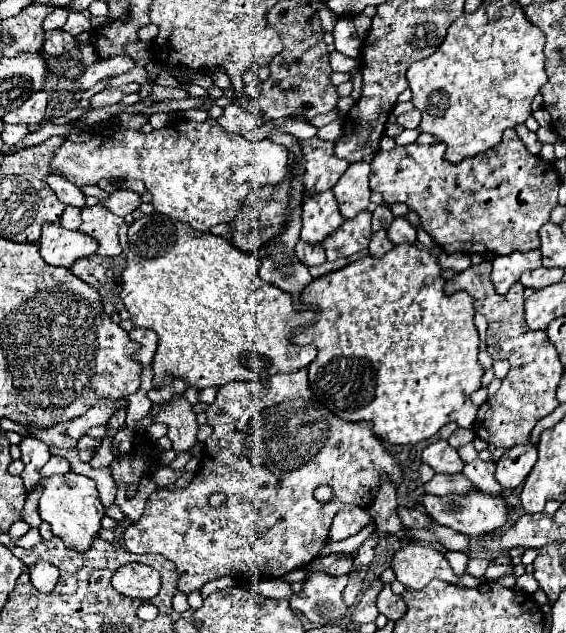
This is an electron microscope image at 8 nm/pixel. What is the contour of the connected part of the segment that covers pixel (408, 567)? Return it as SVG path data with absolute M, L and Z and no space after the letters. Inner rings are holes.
M406 546L394 554L392 570L408 590L426 588L434 578L451 584L475 588L484 580L469 574L456 578L446 556L432 546Z

